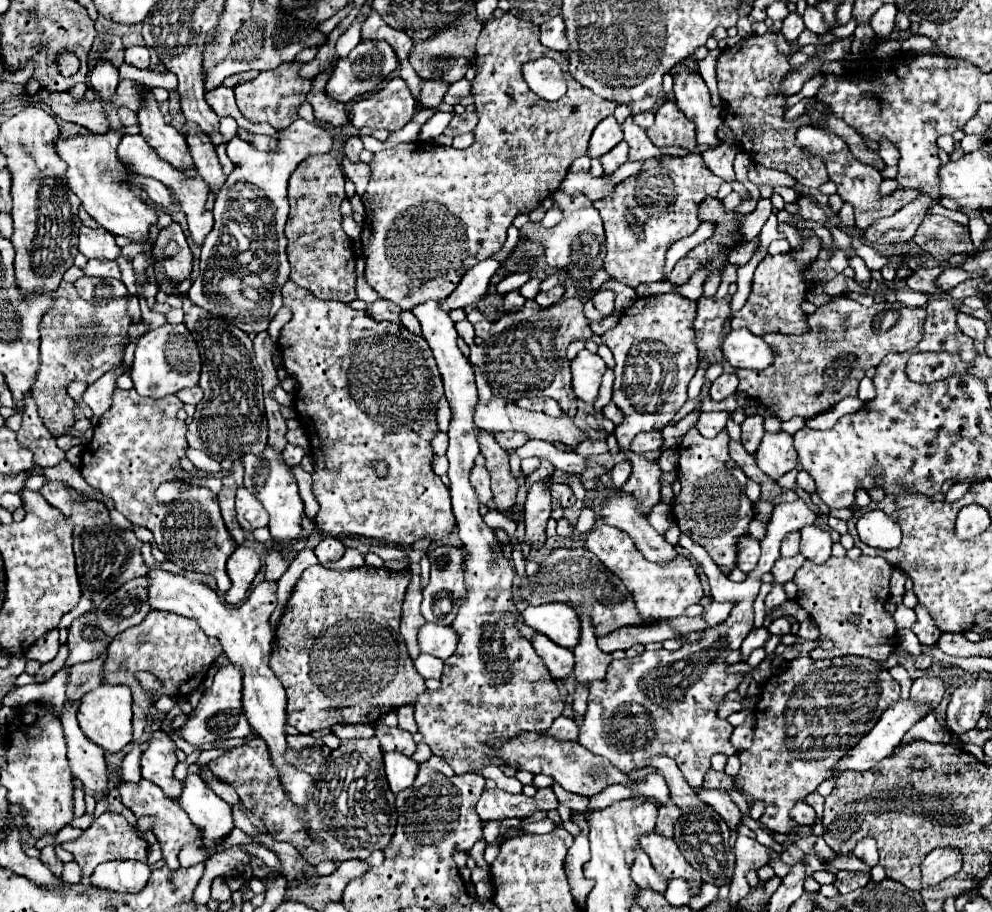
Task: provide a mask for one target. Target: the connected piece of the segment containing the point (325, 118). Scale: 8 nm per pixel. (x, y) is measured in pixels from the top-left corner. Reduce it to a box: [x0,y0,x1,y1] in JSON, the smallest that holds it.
[308,70,348,126]

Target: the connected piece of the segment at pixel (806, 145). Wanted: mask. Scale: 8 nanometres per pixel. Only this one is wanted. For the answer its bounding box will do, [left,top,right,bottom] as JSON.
[796,126,920,230]

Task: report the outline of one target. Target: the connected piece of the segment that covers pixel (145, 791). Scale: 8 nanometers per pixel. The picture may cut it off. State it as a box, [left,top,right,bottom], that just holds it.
[118,782,202,872]

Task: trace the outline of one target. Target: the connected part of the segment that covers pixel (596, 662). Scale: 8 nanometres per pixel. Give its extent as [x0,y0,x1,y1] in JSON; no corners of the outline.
[572,614,612,686]

